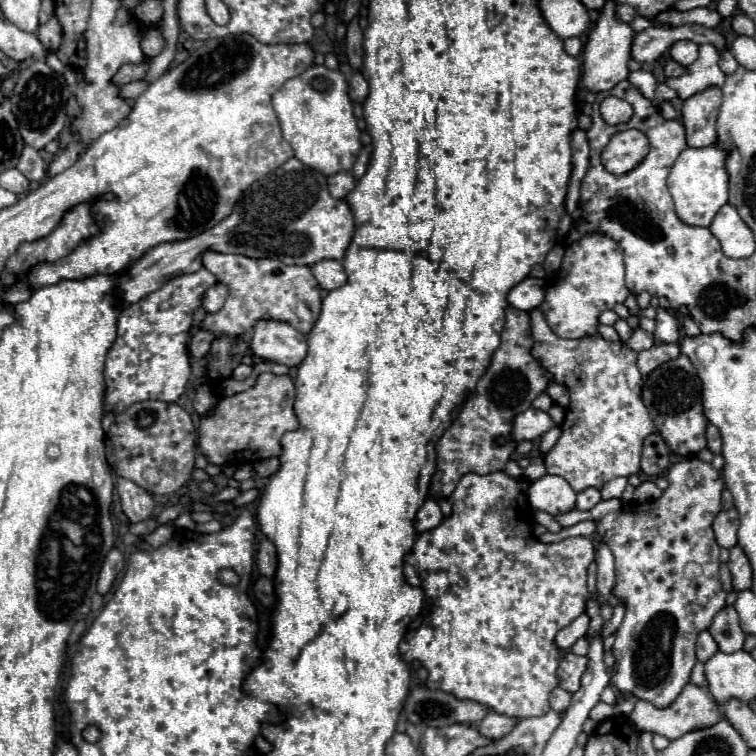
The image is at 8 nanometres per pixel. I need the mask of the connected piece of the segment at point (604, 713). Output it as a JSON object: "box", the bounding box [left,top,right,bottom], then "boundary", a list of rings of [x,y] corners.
{"box":[590,701,614,723],"boundary":[[[598,701],[596,707],[590,711],[590,719],[594,719],[596,723],[606,721],[606,717],[612,717],[612,715],[614,715],[614,707],[612,705],[606,705],[604,701]]]}

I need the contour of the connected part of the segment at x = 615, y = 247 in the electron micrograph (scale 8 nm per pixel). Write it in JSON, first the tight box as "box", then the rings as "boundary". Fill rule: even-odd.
{"box":[538,233,630,339],"boundary":[[[590,233],[566,249],[562,281],[560,285],[550,285],[546,289],[546,297],[538,309],[544,313],[546,323],[558,337],[582,339],[598,335],[600,313],[624,303],[628,295],[630,291],[624,285],[624,261],[620,245],[606,235]]]}

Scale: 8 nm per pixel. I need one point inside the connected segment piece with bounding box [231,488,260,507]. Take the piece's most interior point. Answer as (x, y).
(244, 498)

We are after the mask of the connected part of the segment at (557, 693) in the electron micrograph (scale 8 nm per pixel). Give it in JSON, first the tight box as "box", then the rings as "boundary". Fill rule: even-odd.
{"box":[550,687,572,713],"boundary":[[[556,687],[552,693],[550,693],[550,707],[556,711],[556,713],[564,713],[568,707],[570,707],[570,699],[572,695],[560,687]]]}

